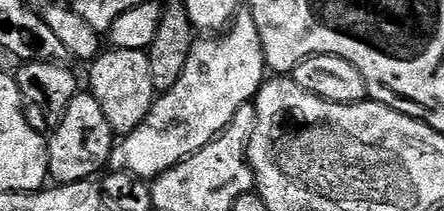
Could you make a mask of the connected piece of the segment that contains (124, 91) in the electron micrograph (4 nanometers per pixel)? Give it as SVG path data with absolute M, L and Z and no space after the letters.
M110 47L102 51L88 68L88 91L92 92L93 97L99 102L111 130L118 137L129 136L145 121L155 99L148 51Z

